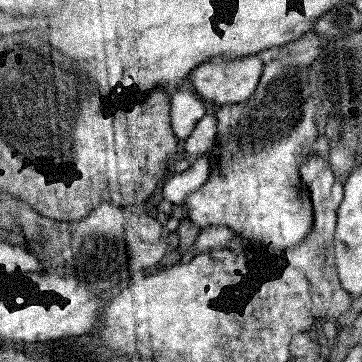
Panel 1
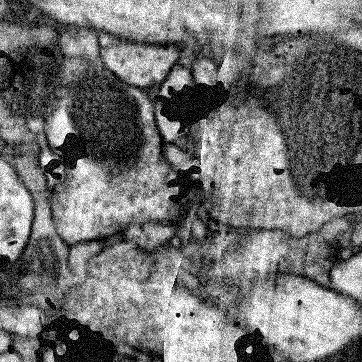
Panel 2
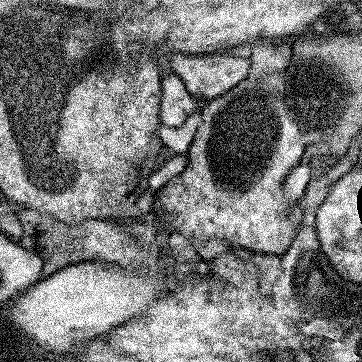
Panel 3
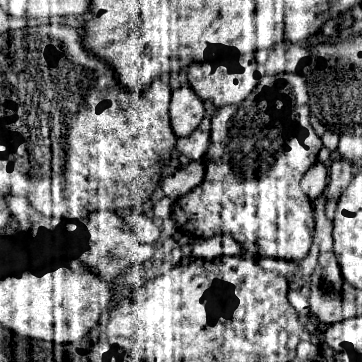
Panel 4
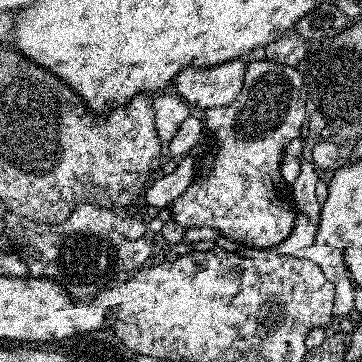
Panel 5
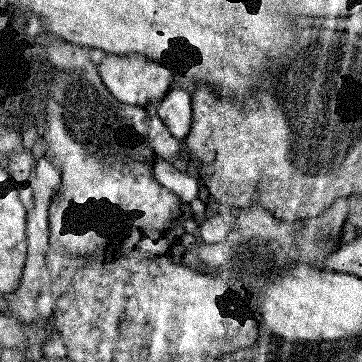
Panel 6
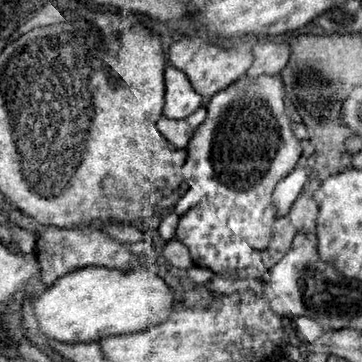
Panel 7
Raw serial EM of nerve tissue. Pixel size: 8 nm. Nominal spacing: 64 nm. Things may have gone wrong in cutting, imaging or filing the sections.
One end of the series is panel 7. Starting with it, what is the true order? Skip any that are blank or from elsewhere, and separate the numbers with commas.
7, 3, 2, 4, 6, 1, 5

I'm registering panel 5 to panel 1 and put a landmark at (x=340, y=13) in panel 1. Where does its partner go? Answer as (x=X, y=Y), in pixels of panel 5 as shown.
(x=323, y=16)

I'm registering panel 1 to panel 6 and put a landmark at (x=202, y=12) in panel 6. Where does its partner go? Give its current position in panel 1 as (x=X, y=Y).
(x=159, y=12)

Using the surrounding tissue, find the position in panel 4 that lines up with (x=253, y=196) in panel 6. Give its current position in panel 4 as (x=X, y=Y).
(x=108, y=196)

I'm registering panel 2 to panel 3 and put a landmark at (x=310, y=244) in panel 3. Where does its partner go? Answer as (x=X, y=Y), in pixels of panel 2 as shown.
(x=40, y=233)

